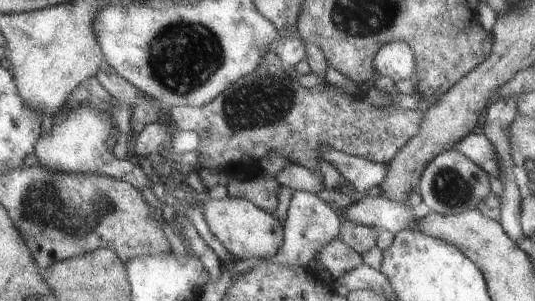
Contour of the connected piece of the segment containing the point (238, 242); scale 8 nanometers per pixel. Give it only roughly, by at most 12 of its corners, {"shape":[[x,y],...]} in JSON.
{"shape":[[199,199],[241,259],[273,259],[285,223],[249,199]]}

